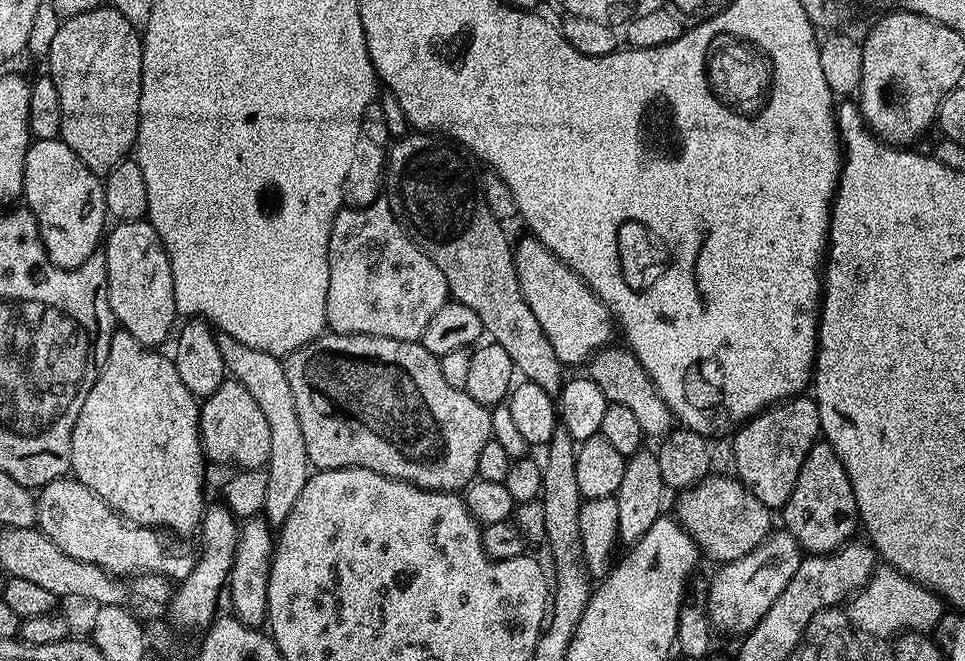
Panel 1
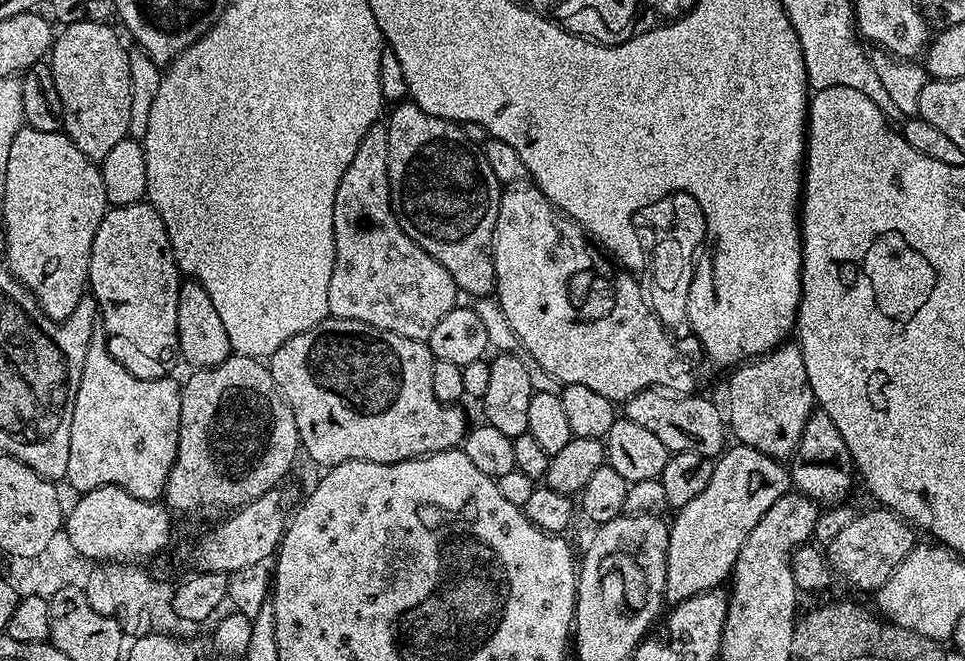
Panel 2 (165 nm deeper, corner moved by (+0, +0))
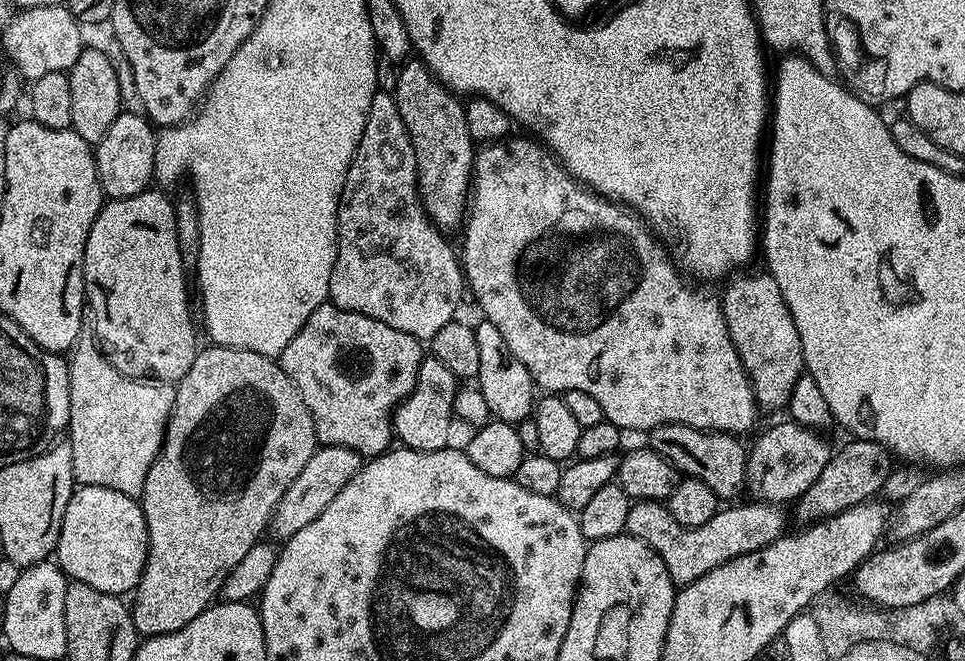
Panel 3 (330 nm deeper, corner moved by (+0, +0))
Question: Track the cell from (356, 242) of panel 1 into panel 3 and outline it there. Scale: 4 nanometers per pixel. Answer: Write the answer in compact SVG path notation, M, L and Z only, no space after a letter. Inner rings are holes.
M378 90L370 102L366 130L362 130L362 142L358 142L358 150L354 154L352 165L346 174L346 182L340 195L340 205L336 211L336 261L334 262L334 270L330 274L330 290L328 291L331 303L338 305L341 312L357 312L358 314L366 314L378 322L386 322L386 326L394 326L394 330L408 332L418 341L432 341L434 334L438 334L438 330L442 330L442 326L457 319L456 307L459 306L460 299L466 296L466 277L461 257L458 255L457 249L456 252L452 249L451 242L444 236L447 235L433 224L424 210L424 204L420 201L420 175L416 165L414 146L410 142L406 122L402 120L402 110L398 108L398 102L391 91Z

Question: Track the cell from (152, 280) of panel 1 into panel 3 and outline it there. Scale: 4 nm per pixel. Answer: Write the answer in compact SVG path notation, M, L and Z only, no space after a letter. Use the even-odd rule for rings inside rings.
M149 190L134 194L130 198L109 199L101 206L98 218L94 218L94 226L90 226L90 234L86 238L86 250L84 251L84 295L99 341L106 346L109 344L110 347L126 355L124 361L119 361L118 364L121 372L135 374L140 378L153 378L161 382L178 382L186 374L186 370L190 370L190 366L194 366L198 343L196 344L196 328L192 325L192 308L188 305L188 280L184 275L186 275L186 269L182 262L182 254L178 250L176 210L171 199L168 201L162 193Z

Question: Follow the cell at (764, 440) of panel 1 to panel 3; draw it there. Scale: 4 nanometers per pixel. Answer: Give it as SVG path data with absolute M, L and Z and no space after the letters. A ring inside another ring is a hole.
M767 270L735 276L727 281L728 289L722 293L730 338L742 358L744 369L748 371L757 405L761 409L787 409L794 382L805 371L798 326L794 326L794 318L786 306L786 298L782 298L778 290L778 282L774 282Z

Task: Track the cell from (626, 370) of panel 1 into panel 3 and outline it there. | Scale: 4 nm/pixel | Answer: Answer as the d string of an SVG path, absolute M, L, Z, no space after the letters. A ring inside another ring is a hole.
M663 424L646 436L647 447L670 461L677 473L706 482L724 502L735 501L735 496L746 488L746 448L736 440L739 439L727 432L703 432L701 428L685 424Z

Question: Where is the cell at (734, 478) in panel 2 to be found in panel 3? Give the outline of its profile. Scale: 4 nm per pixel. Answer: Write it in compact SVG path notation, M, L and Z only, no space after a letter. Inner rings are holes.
M784 418L781 424L765 430L764 434L750 446L746 456L746 484L757 501L760 502L785 502L784 500L795 501L803 492L810 490L810 486L826 470L829 460L832 459L833 449L828 449L828 444L822 437L818 436L811 427L798 424L791 418Z

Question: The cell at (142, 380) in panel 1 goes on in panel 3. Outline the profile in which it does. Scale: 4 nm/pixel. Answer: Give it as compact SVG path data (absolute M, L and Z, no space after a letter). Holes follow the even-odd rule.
M85 322L68 360L70 414L66 436L72 446L72 475L77 485L106 486L118 490L118 494L139 498L146 474L164 444L164 430L176 401L176 384L133 378L111 364L100 350L95 327Z

